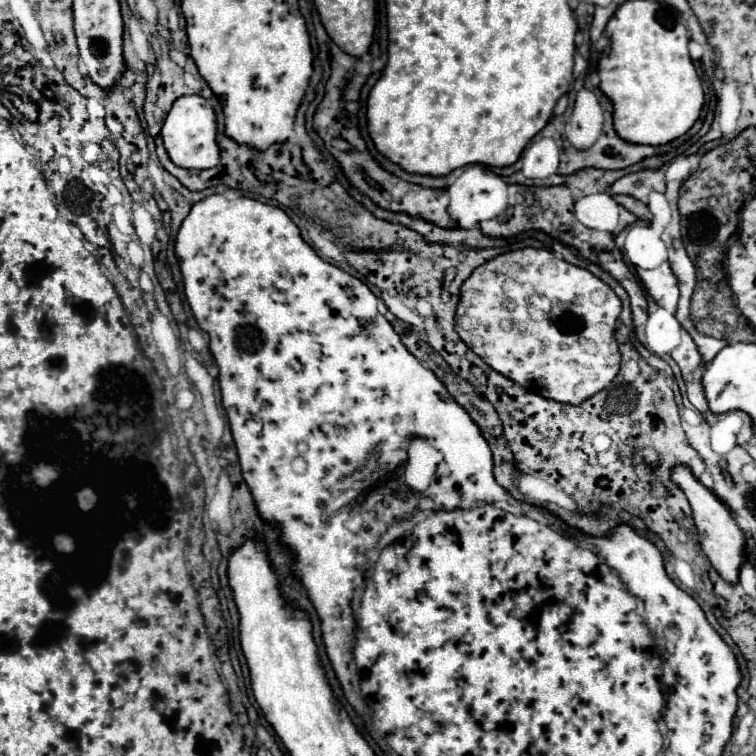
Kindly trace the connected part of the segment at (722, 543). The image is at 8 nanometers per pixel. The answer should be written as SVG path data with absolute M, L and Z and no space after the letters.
M673 466L671 468L671 480L685 492L691 508L693 508L693 520L697 526L697 534L699 534L699 542L701 548L705 552L705 556L711 560L713 568L721 574L723 580L727 582L737 582L739 578L739 566L745 560L745 534L741 532L741 528L735 522L735 516L731 514L731 510L717 500L717 496L707 490L693 474L689 468L685 466Z

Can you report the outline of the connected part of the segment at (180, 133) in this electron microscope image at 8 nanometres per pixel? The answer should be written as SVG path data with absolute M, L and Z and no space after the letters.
M181 96L175 100L171 112L165 118L161 130L165 150L169 158L181 168L213 168L219 164L219 146L217 146L217 122L215 110L203 96Z

